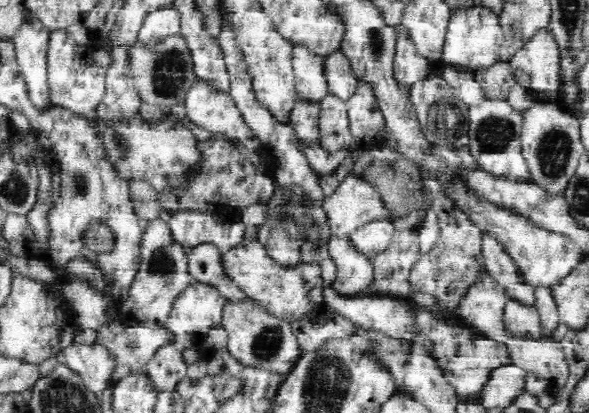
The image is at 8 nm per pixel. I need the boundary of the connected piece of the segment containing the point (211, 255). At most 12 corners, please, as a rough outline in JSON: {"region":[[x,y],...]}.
{"region":[[211,244],[196,246],[189,273],[228,303],[249,299],[221,269]]}

